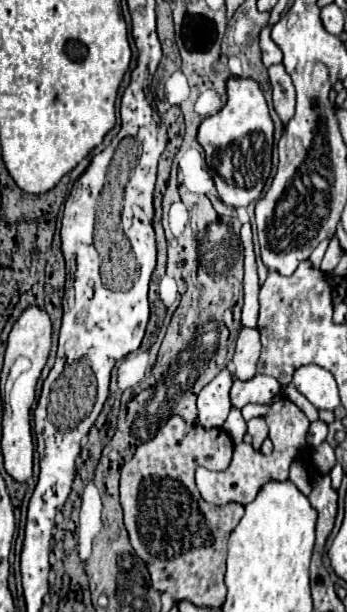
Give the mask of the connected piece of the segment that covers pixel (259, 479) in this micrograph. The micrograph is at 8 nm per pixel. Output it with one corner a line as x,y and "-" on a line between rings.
281,398
275,402
267,415
265,421
269,423
269,439
273,441
273,453
267,457
259,451
255,451
251,445
247,443
239,443
235,445
235,453
233,453
233,461
231,465
221,471
221,473
213,473
207,471
205,467
197,469
197,489
201,493
201,497
207,503
215,503
215,505
225,505
225,503
241,503
247,505
255,499
255,495
261,491
261,487
275,479
275,481
287,481
289,479
289,467
293,461
301,459
305,455
305,447
307,447
307,425
309,419
305,417
305,413
299,409
294,403
287,398

